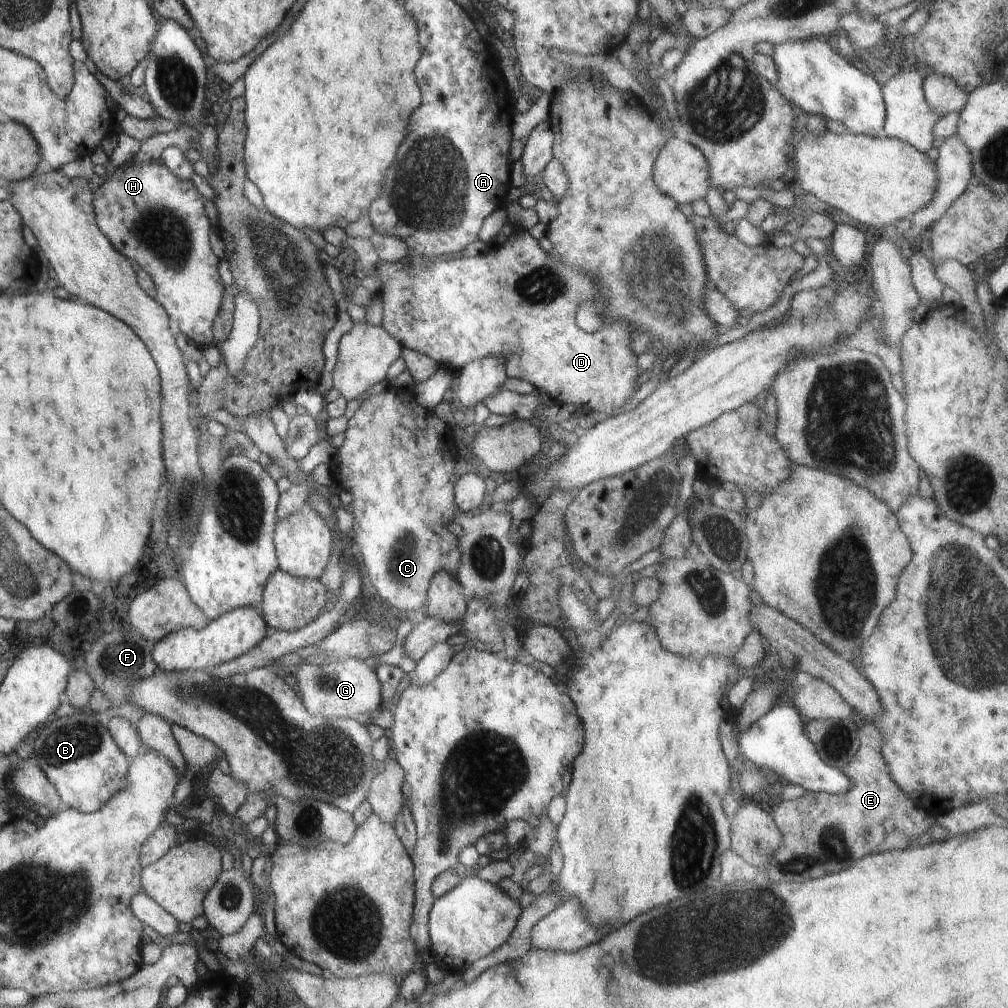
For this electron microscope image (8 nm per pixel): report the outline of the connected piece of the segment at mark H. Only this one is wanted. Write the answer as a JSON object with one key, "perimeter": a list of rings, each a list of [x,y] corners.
{"perimeter":[[[159,158],[147,163],[132,160],[120,166],[109,179],[95,192],[95,211],[100,230],[116,250],[137,262],[138,268],[152,277],[157,288],[157,301],[168,311],[174,327],[198,343],[213,342],[229,373],[238,377],[259,335],[259,308],[256,308],[254,326],[248,322],[244,326],[234,324],[228,340],[215,342],[212,325],[220,310],[226,286],[218,272],[219,258],[210,247],[209,220],[204,211],[203,196],[191,180],[180,182],[164,164],[160,164]]]}

